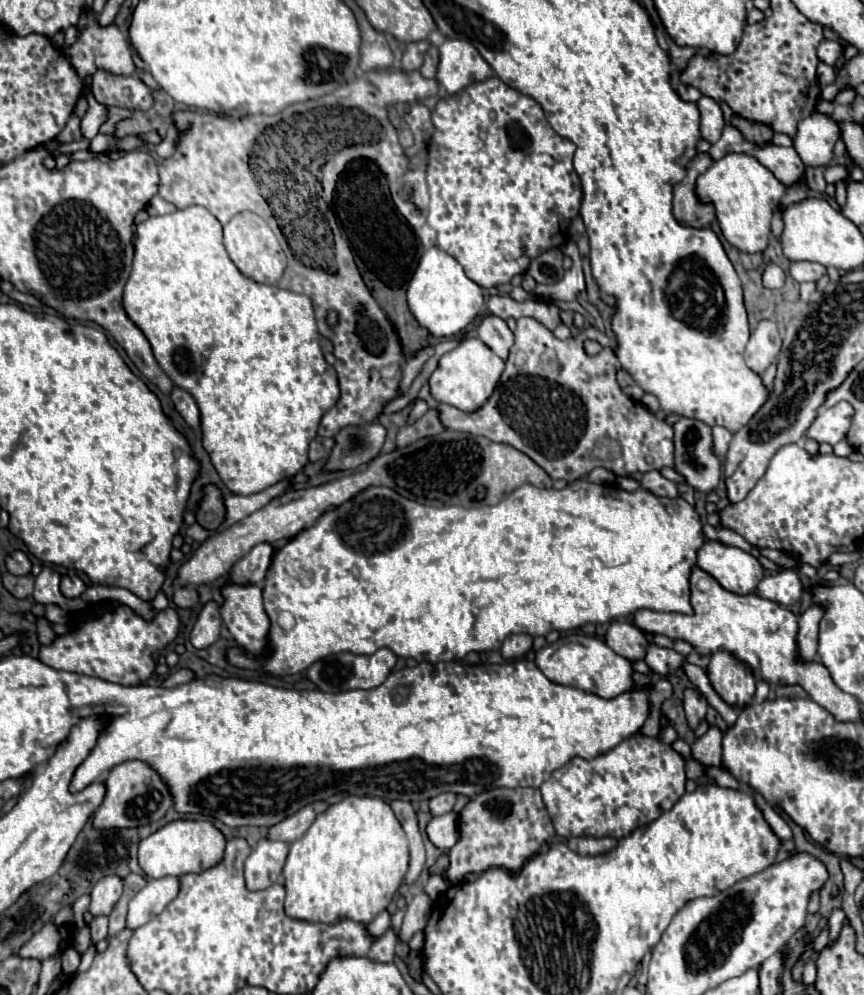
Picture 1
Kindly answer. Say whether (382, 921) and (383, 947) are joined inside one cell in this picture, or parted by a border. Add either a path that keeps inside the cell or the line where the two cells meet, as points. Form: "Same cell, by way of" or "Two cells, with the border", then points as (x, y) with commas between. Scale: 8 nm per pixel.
Two cells, with the border (374, 941), (382, 937), (391, 928)

